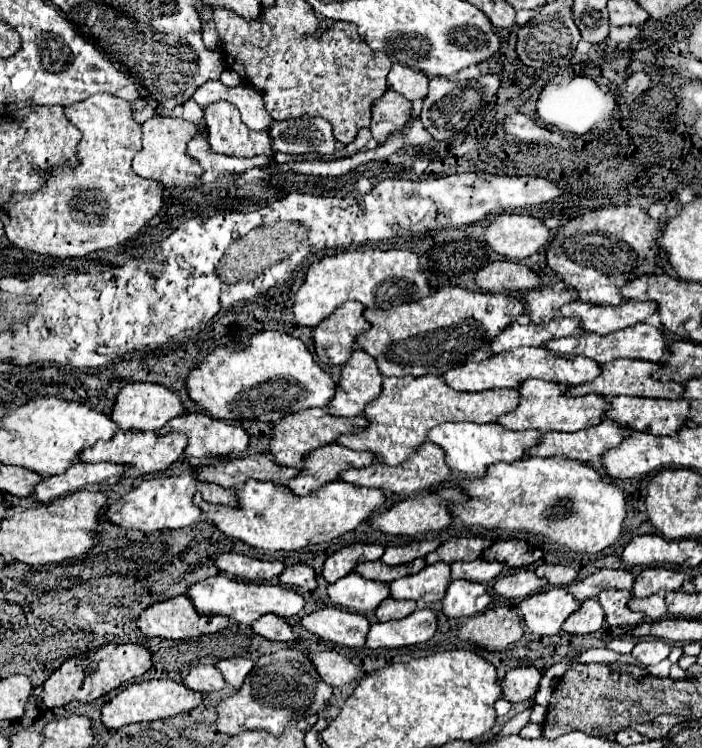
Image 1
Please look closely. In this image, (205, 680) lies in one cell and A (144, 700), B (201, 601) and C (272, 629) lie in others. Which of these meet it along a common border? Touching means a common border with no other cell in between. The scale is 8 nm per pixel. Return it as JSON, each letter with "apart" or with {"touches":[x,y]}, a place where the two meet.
{"A":{"touches":[191,688]},"B":"apart","C":"apart"}

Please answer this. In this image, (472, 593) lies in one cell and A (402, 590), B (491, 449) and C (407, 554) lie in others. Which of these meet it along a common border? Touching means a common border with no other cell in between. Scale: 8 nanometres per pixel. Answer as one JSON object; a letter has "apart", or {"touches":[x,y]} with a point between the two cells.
{"A":{"touches":[445,592]},"B":"apart","C":"apart"}

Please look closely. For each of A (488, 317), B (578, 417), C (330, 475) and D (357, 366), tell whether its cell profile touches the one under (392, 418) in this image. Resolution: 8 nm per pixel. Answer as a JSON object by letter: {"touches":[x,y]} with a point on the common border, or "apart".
{"A":{"touches":[412,375]},"B":{"touches":[513,408]},"C":{"touches":[356,450]},"D":{"touches":[374,399]}}

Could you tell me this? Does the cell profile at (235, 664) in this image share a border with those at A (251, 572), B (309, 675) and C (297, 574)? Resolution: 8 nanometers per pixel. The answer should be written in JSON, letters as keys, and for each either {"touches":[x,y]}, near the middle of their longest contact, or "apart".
{"A":"apart","B":{"touches":[245,676]},"C":"apart"}

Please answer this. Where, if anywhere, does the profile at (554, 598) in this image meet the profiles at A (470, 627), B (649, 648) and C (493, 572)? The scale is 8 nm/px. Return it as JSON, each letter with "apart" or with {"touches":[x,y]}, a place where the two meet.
{"A":{"touches":[522,620]},"B":"apart","C":"apart"}

